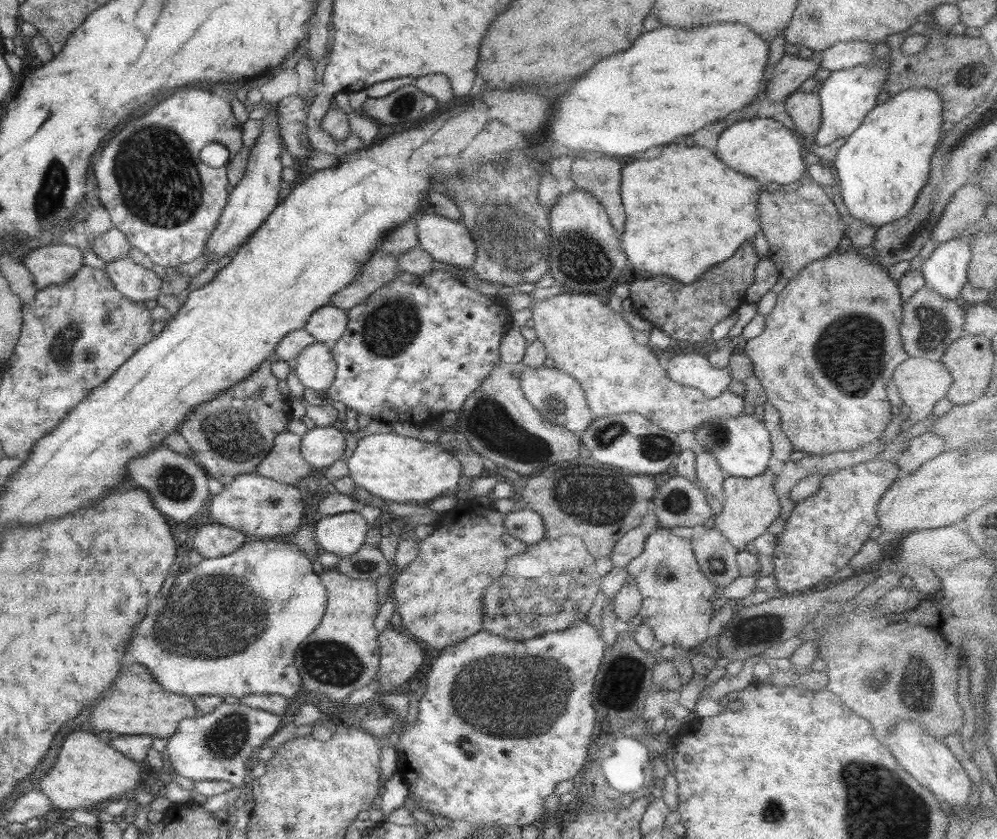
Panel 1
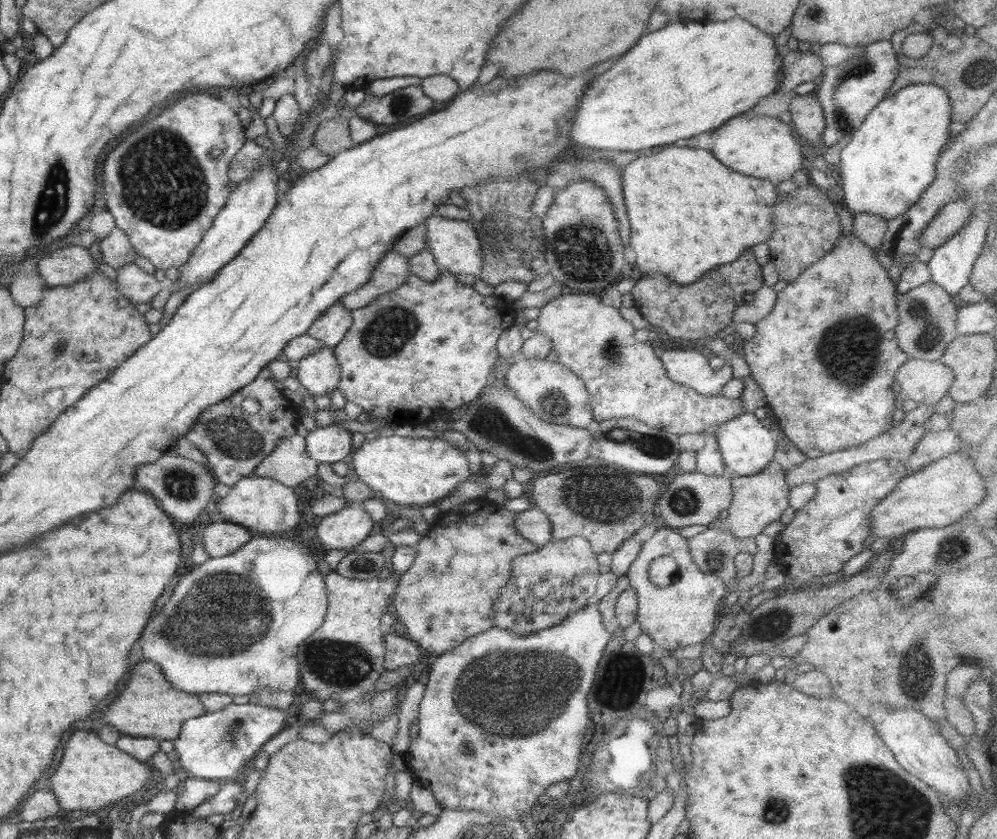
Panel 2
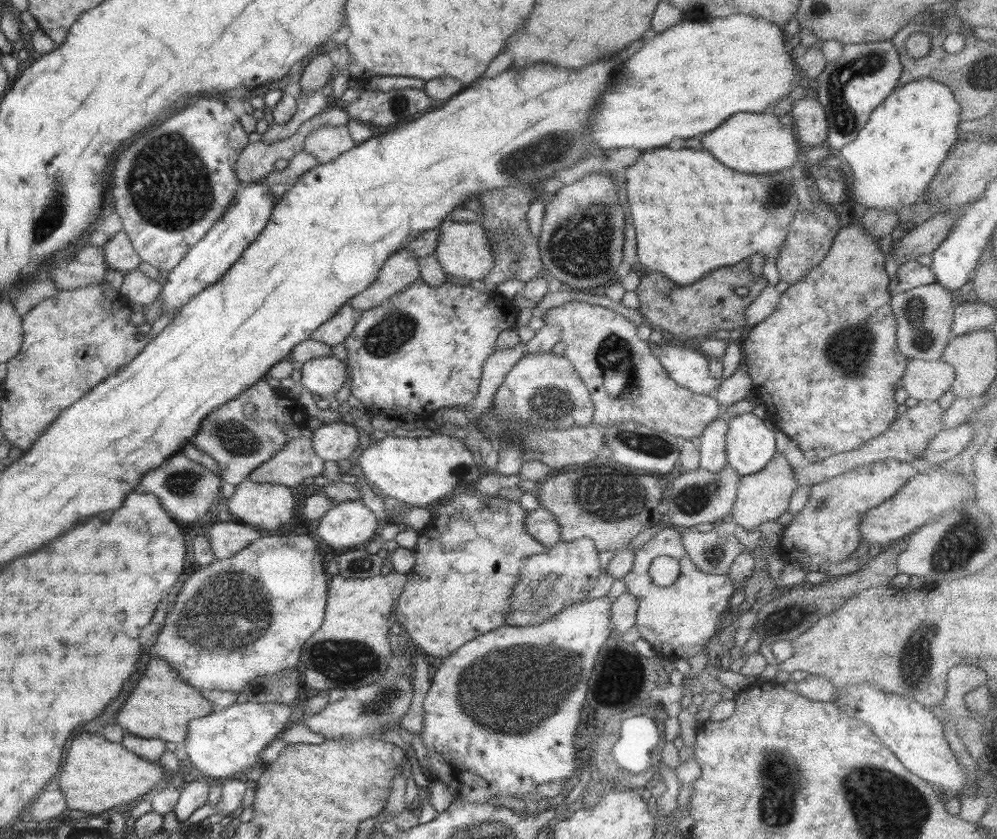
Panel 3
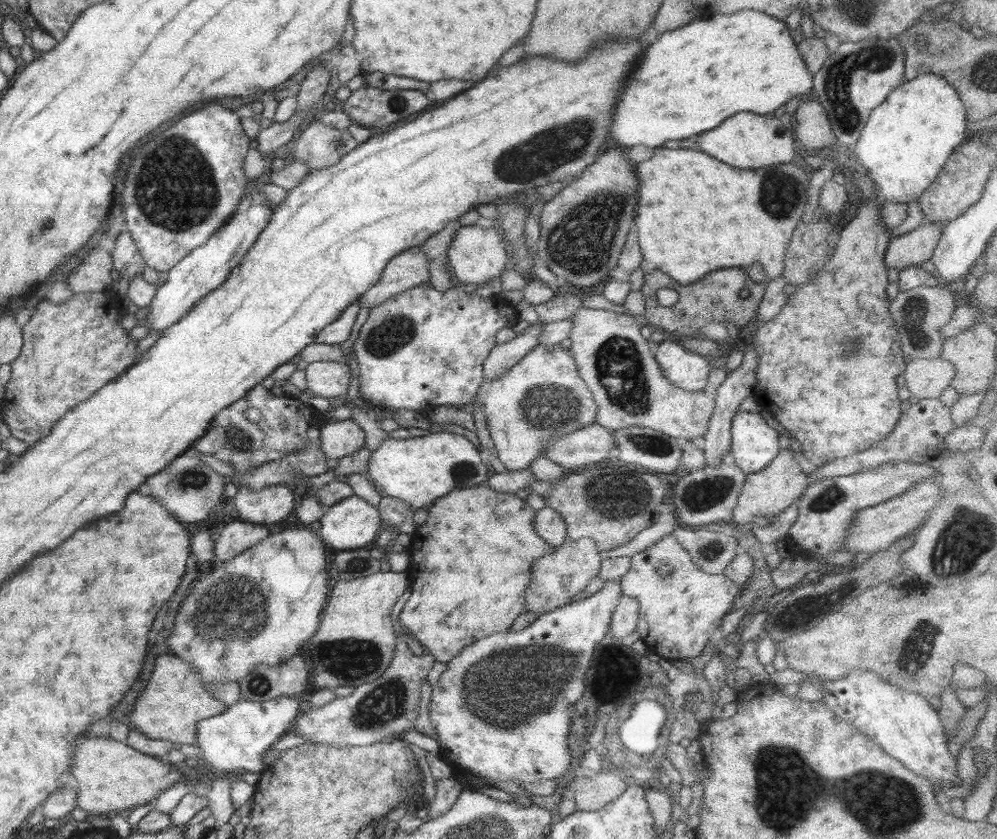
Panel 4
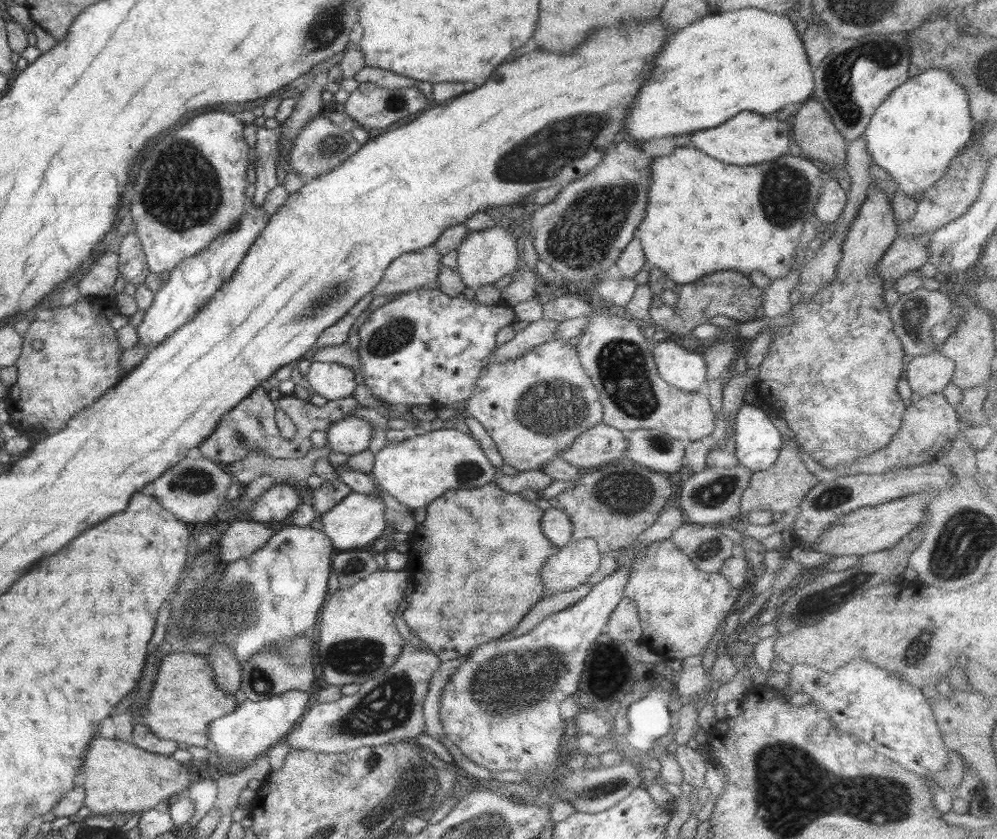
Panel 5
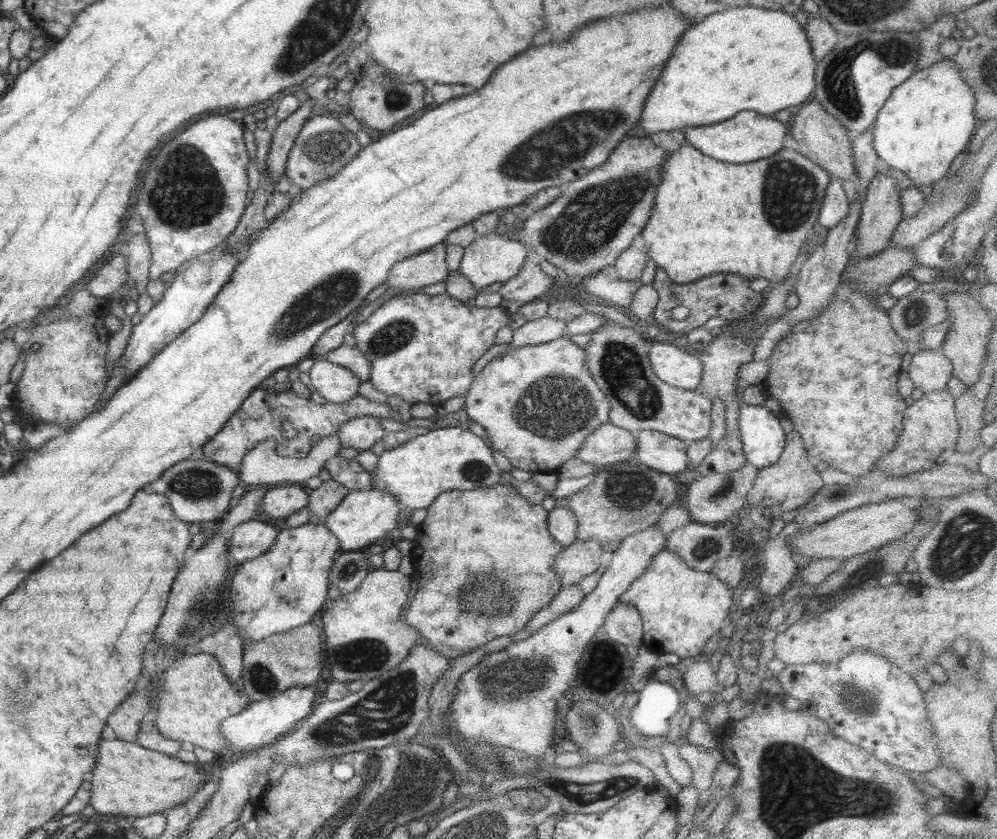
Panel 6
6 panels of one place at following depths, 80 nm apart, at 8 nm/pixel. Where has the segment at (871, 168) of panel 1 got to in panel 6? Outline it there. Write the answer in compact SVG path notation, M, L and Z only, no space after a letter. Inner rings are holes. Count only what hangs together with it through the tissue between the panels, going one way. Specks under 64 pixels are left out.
M944 60L935 62L932 66L928 66L928 68L913 71L913 73L902 84L900 84L900 86L896 86L896 88L892 90L890 98L886 99L884 106L878 111L875 124L872 127L874 150L877 152L878 158L882 160L882 166L889 167L894 170L894 172L898 172L898 174L904 177L906 176L906 178L910 178L910 180L913 180L916 184L916 186L913 187L918 188L922 186L922 184L933 184L937 180L940 180L940 178L946 177L946 173L949 172L954 160L958 157L958 153L964 151L972 140L972 134L974 134L974 128L976 128L974 103L974 93L970 86L965 83L965 80L961 75L961 70L954 61Z

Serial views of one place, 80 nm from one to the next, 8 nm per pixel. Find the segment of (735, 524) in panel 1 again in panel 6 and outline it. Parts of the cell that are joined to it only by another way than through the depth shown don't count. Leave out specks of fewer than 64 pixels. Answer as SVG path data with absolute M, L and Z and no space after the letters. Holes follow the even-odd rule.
M793 431L785 438L786 445L780 458L769 467L759 469L754 486L747 494L747 509L764 508L763 503L766 503L765 506L778 507L784 512L800 509L825 485L815 469L815 461L804 450L800 434Z

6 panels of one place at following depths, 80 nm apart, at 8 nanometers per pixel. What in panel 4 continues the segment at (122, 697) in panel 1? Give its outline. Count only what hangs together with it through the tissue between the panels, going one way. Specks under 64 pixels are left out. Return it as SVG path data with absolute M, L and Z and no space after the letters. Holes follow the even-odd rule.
M167 653L156 658L154 670L148 681L148 685L142 690L142 694L134 705L132 711L131 724L143 735L154 740L167 740L178 744L196 744L197 724L205 718L212 718L217 714L222 714L227 710L227 706L213 697L206 690L205 682L201 679L199 672L188 661L181 660L175 654Z

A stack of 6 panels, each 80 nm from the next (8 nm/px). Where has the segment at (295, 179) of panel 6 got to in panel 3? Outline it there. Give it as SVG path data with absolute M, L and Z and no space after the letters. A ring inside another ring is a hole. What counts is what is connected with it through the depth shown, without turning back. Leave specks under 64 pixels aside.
M328 124L307 134L303 150L312 154L319 165L326 165L336 160L343 152L354 148L355 145L346 124L340 126Z

